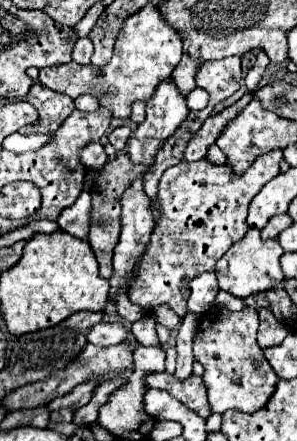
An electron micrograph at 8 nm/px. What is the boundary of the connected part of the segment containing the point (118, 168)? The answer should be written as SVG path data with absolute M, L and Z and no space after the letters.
M119 153L115 159L111 159L103 169L101 169L101 179L91 187L91 197L93 197L93 209L91 209L91 231L89 231L89 245L99 261L99 273L103 279L111 279L113 275L113 249L119 239L119 215L121 215L121 205L119 199L123 191L131 185L133 179L143 175L143 165L141 163L131 163L125 153Z

